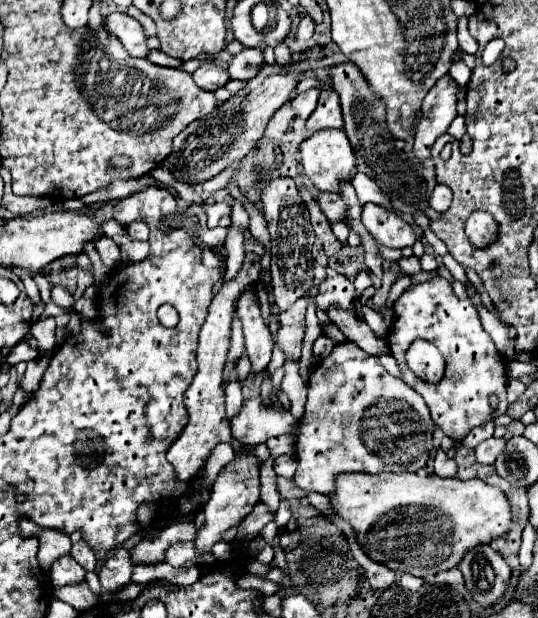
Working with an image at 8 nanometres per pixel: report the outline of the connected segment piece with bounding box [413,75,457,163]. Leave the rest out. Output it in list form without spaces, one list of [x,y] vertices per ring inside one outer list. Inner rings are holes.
[[[449,75],[439,79],[425,95],[419,113],[417,131],[415,131],[415,145],[413,145],[413,155],[421,163],[429,159],[435,139],[447,133],[451,121],[457,117],[455,103],[457,103],[455,81]]]

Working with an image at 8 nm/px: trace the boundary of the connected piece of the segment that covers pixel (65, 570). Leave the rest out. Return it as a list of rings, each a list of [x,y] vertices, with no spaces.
[[[63,555],[50,568],[50,580],[53,585],[75,585],[85,579],[85,571],[71,559],[71,555]]]

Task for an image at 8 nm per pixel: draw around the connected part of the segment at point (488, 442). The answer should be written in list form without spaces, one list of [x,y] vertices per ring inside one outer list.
[[[491,437],[491,439],[485,439],[483,443],[479,443],[475,447],[475,455],[477,455],[477,461],[483,463],[483,465],[493,465],[497,455],[505,449],[505,439],[497,439],[497,437]]]

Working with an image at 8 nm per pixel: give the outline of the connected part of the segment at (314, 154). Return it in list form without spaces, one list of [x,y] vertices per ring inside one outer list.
[[[331,129],[331,131],[315,131],[311,137],[307,137],[301,147],[301,167],[303,173],[311,179],[311,183],[319,191],[333,191],[339,193],[339,181],[351,179],[357,169],[355,169],[355,153],[351,151],[351,145],[347,143],[347,135],[343,129]]]

